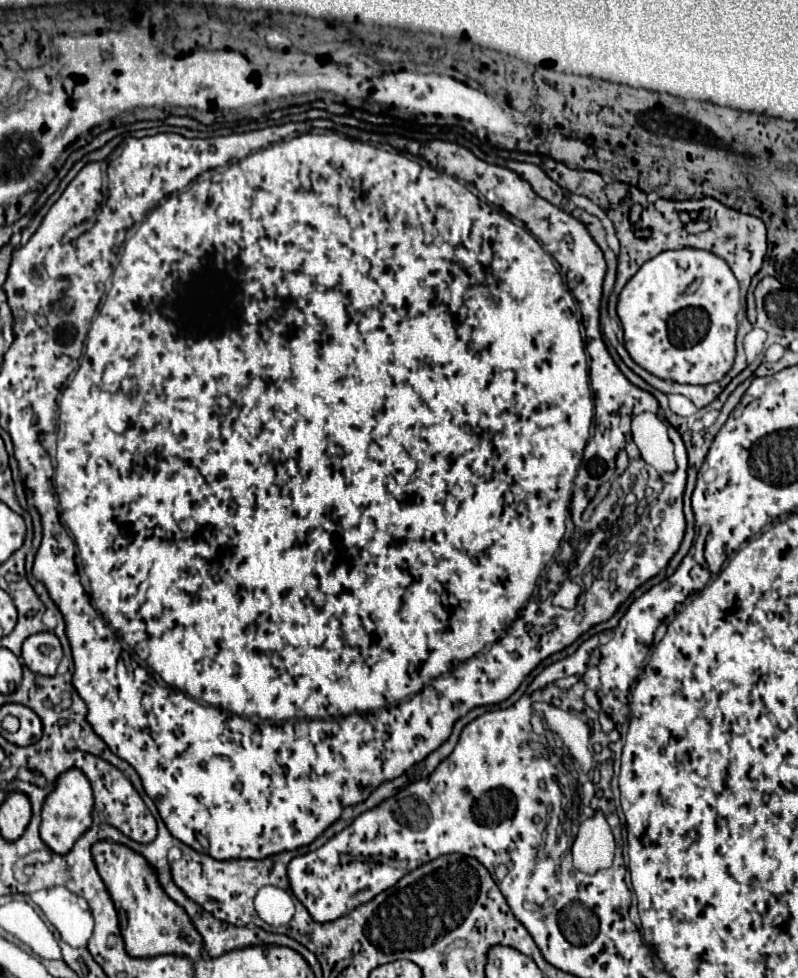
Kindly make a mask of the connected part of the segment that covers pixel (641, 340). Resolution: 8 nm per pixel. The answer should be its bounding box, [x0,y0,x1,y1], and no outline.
[618,248,740,384]

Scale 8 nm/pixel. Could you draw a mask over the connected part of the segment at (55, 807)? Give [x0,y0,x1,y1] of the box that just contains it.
[40,768,94,854]

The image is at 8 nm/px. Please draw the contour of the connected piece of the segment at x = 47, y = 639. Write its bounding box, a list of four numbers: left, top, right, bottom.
[22,632,62,676]

